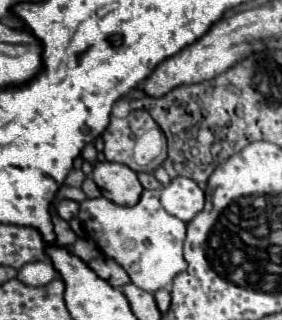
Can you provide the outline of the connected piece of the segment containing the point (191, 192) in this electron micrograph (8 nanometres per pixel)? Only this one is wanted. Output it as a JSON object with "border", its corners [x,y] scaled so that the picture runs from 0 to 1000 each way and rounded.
{"border":[[[617,556],[567,594],[582,656],[652,694],[674,694],[723,650],[723,600],[674,556]]]}

